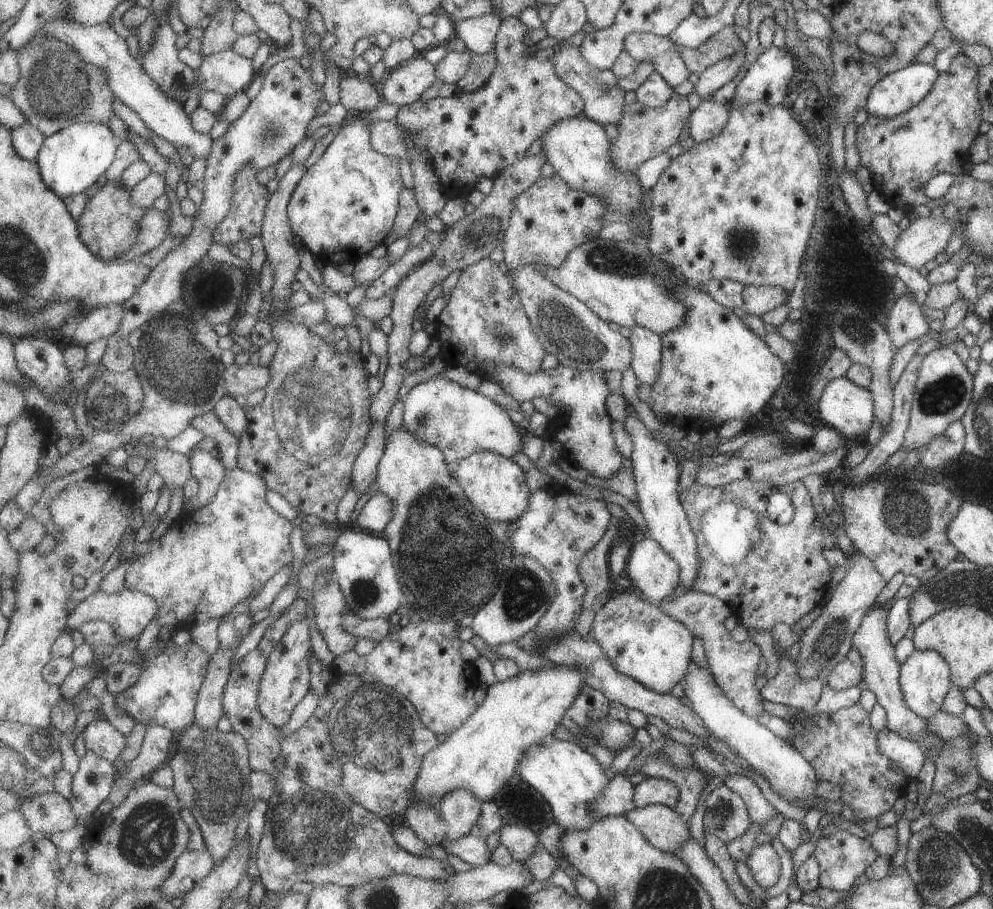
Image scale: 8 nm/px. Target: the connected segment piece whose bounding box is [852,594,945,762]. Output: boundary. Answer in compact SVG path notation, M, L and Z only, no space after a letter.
M883 594L876 604L871 606L863 614L863 618L861 618L861 622L859 622L859 626L857 626L855 634L853 634L852 646L855 646L855 650L864 659L865 670L862 681L865 682L867 689L875 695L877 703L885 710L885 714L887 714L885 728L902 739L916 742L923 753L923 758L926 759L927 755L931 754L935 762L939 758L941 748L945 746L945 740L942 740L939 736L933 734L933 732L929 732L927 720L917 716L904 703L904 696L898 683L900 664L897 662L895 656L893 656L893 645L889 642L887 632L885 632L885 620L887 620L887 612L889 612L891 606L891 599Z

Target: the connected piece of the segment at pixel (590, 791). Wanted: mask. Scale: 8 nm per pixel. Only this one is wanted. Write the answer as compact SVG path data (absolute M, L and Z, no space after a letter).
M553 738L550 744L531 746L521 760L519 774L550 802L555 820L564 830L583 830L599 820L592 817L592 802L609 786L610 775L605 776L595 757L573 742Z

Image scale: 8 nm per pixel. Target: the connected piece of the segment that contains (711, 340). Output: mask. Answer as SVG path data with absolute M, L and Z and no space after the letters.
M682 279L673 288L673 294L677 302L681 302L685 308L685 320L675 330L659 335L661 339L659 373L651 384L651 392L645 404L659 421L664 418L666 423L673 423L690 437L716 429L726 420L747 422L765 406L765 402L773 396L773 392L781 384L785 372L781 360L765 345L763 339L745 326L741 318L733 316L731 309L714 302L704 288Z

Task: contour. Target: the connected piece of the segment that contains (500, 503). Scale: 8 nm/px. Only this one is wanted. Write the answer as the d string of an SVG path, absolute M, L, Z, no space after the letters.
M491 450L473 453L453 468L453 476L463 486L467 498L477 506L477 510L492 521L506 521L509 524L529 510L531 491L527 486L527 474L511 458Z

